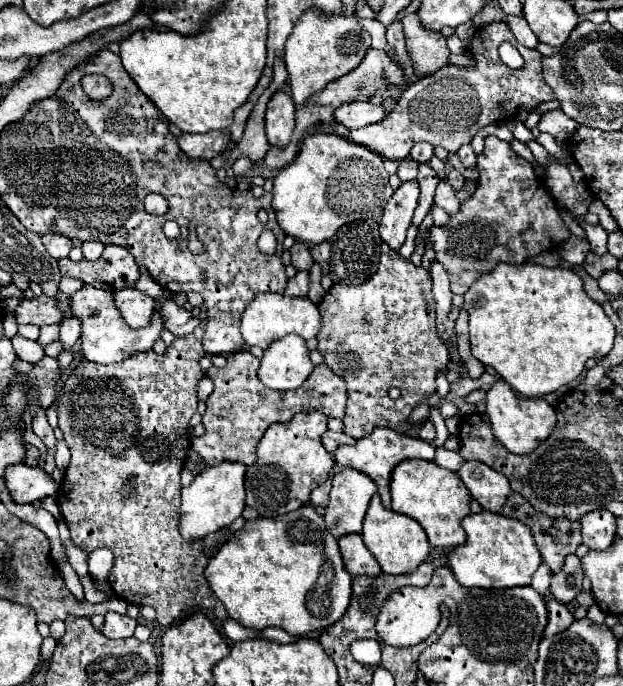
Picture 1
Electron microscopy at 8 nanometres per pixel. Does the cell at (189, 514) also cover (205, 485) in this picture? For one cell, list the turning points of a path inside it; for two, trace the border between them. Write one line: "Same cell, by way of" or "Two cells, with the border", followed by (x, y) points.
Same cell, by way of (191, 517)

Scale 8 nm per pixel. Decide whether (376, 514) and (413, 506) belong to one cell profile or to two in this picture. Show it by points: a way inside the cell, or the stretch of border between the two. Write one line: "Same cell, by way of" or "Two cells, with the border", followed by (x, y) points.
Two cells, with the border (391, 509), (416, 520), (424, 529), (424, 532), (426, 532), (432, 548)

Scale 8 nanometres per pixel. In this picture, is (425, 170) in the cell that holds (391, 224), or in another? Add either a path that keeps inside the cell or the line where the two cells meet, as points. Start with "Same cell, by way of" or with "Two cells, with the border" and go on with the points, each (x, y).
Two cells, with the border (412, 225), (413, 215), (416, 211), (416, 208), (418, 207), (420, 197), (420, 189), (417, 180)

